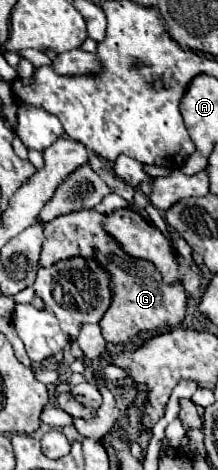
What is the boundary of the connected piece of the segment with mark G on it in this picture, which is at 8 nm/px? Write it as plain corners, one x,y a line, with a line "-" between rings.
95,209
75,211
69,215
61,215
45,225
45,241
41,251
41,267
51,267
57,261
71,259
75,255
83,255
85,259
99,259
103,267
107,267
107,275
111,275
111,307
105,311
99,321
105,341
113,345
123,345
131,337
143,331
171,329
179,325
185,317
187,295
181,283
163,283
157,267
147,263
145,259
131,259
131,255
123,255
123,249
107,231
103,231
103,213

